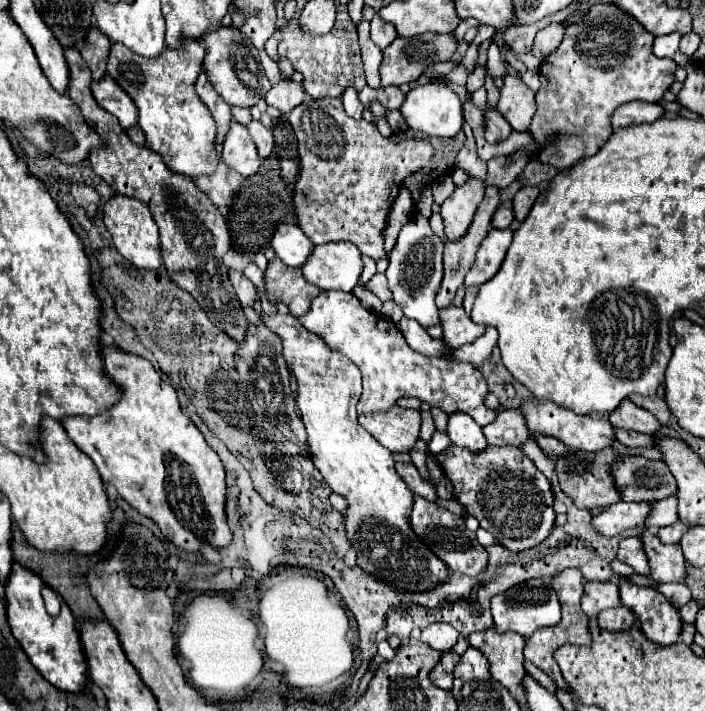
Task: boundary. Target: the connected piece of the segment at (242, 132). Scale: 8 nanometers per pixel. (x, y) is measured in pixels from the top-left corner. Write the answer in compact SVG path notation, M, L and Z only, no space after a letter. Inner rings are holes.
M235 120L231 122L231 128L225 136L221 158L227 166L237 170L243 178L255 174L257 168L261 166L261 158L257 154L257 148L255 148L247 128Z

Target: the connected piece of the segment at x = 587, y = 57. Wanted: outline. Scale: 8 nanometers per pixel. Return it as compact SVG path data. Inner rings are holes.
M595 4L579 24L565 30L555 52L539 66L541 88L537 90L537 112L531 122L531 134L539 142L557 136L557 144L541 152L539 160L557 170L567 170L575 162L589 158L609 138L609 118L625 102L659 102L675 82L677 62L653 54L655 36L649 34L633 16L627 16L615 4ZM591 60L609 60L607 68Z

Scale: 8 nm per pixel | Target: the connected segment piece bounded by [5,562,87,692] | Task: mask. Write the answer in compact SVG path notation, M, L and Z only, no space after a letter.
M17 562L13 564L11 578L5 584L7 618L13 636L21 642L25 654L29 656L31 664L35 664L39 674L61 688L61 692L87 692L87 660L81 646L77 622L65 602L61 606L61 614L51 618L45 610L41 588L45 588L45 584L43 580L39 580L39 576L35 576L27 568L19 568Z

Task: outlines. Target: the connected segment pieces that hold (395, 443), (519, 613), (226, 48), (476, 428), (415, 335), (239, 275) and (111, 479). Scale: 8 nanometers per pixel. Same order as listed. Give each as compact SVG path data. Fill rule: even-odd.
M389 408L387 412L359 414L361 426L371 432L391 452L409 450L419 438L421 412L413 408Z
M531 578L523 584L517 584L515 588L509 588L507 592L493 596L491 598L491 612L495 620L495 630L497 632L517 632L525 638L529 638L537 628L541 626L553 626L561 620L561 606L557 600L555 590L551 584L543 578Z
M221 26L215 32L209 32L207 36L203 36L203 46L207 50L205 56L205 74L209 78L209 82L213 84L213 88L223 96L223 100L231 106L255 106L257 100L265 94L263 88L271 88L259 54L255 50L253 44L247 44L247 40L243 40L239 36L239 28L237 26Z
M455 412L449 416L447 434L453 444L467 448L471 452L481 452L487 448L487 440L483 436L481 426L475 424L475 420L465 412Z
M401 318L399 320L399 330L403 332L405 340L417 350L417 352L423 352L423 354L431 354L431 356L441 356L445 350L445 344L441 340L433 340L427 330L415 322L415 320L409 320L409 318Z
M229 270L229 280L235 288L235 294L239 298L239 302L243 306L253 306L253 302L257 300L255 296L255 286L243 276L243 272L237 272L237 270Z
M101 346L103 362L107 374L123 386L121 400L111 408L111 412L99 416L71 416L63 420L63 426L75 446L85 452L93 464L97 466L103 482L115 486L117 494L129 502L139 514L151 518L161 534L171 540L177 548L187 552L199 552L203 542L213 548L229 546L233 534L227 526L225 514L225 498L227 498L227 484L225 484L225 468L219 456L209 448L199 428L189 420L189 416L181 410L177 392L171 384L163 382L157 370L151 366L149 360L127 354L115 346L105 348Z

